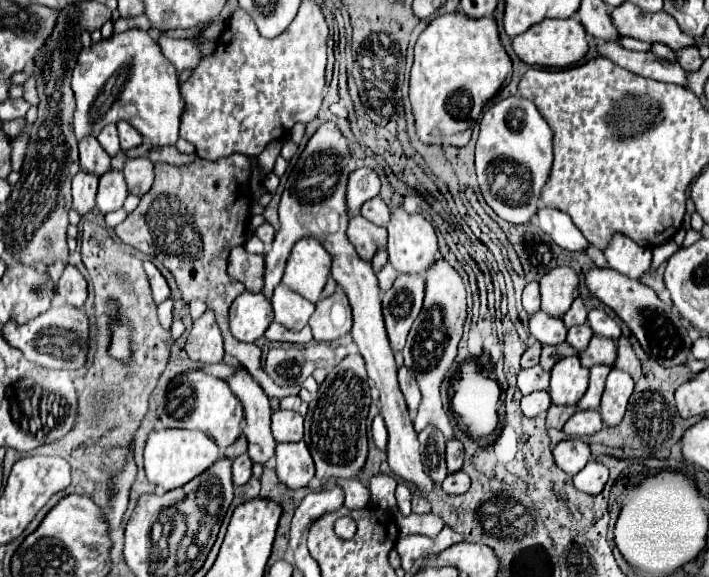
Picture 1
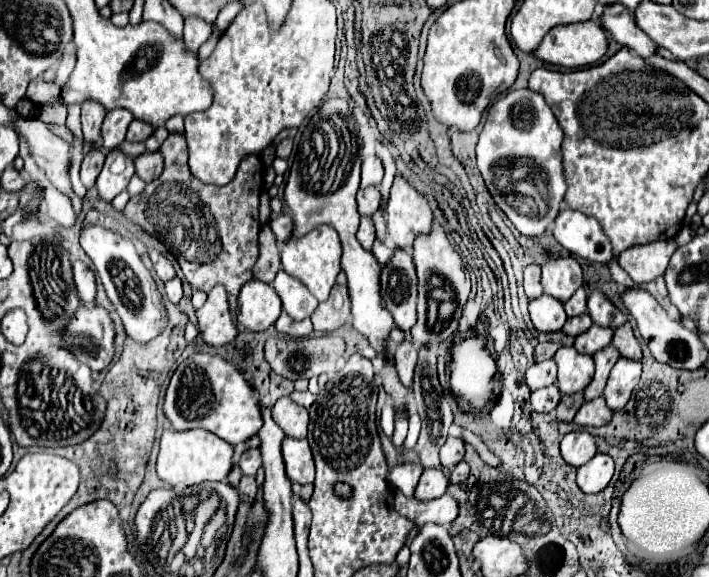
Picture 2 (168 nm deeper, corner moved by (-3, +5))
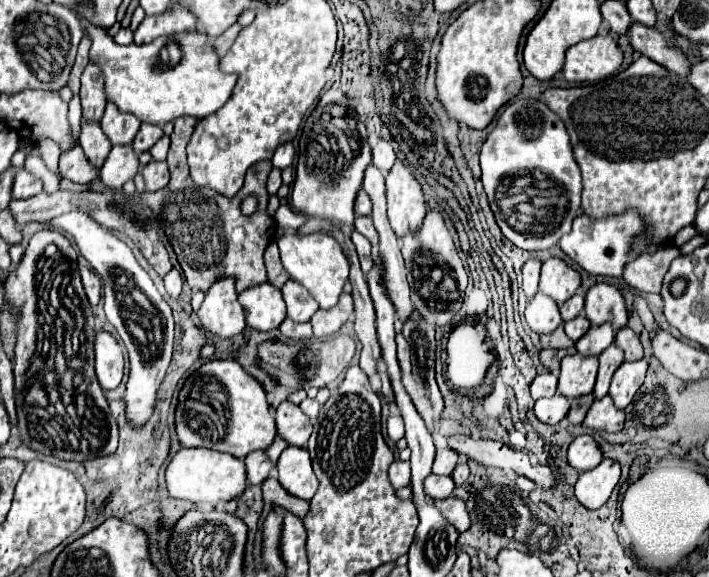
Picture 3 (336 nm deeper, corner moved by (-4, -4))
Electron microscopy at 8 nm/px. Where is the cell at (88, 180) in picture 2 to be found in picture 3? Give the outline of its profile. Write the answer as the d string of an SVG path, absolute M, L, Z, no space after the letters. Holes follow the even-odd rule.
M82 117L82 129L80 129L80 139L78 145L84 149L86 157L96 165L102 167L106 155L112 149L112 143L108 141L108 137L104 135L104 131L100 129L98 123L88 123L88 119Z

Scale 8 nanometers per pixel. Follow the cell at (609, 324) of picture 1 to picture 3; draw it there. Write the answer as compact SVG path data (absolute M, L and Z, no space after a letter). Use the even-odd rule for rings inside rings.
M598 283L588 289L584 313L592 325L612 323L614 329L620 329L628 323L624 295L618 287L608 283Z

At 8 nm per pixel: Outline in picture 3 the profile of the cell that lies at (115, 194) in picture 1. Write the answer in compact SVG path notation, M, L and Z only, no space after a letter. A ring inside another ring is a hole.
M124 145L124 147L112 147L112 151L108 153L104 165L102 165L102 173L100 179L110 187L120 191L122 185L132 179L138 173L138 155L134 153L132 145Z

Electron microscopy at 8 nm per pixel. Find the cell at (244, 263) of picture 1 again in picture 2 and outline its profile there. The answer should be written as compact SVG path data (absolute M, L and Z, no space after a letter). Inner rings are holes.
M263 226L259 232L259 258L253 266L253 278L261 280L265 284L271 284L279 266L281 266L281 262L279 262L277 240L275 240L273 232L269 230L269 226Z

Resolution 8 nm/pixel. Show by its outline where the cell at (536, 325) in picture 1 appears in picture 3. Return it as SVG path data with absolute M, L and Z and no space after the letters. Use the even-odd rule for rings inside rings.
M536 293L526 305L526 323L536 333L552 333L562 325L558 305L544 293Z

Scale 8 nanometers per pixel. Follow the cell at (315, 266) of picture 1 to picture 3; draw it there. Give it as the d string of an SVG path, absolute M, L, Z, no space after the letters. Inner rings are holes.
M292 232L285 233L282 239L278 239L278 247L280 247L282 265L290 273L290 277L294 281L302 283L322 309L334 307L338 303L342 287L348 279L348 259L342 253L340 243L332 235L326 235L326 233L296 235L295 232Z

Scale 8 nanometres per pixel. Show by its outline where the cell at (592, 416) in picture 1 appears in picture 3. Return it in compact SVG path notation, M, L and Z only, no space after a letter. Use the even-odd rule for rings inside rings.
M606 395L602 399L596 399L594 405L588 409L584 425L590 427L590 429L608 431L608 433L622 431L622 427L624 427L624 411L618 409L612 403L610 395Z

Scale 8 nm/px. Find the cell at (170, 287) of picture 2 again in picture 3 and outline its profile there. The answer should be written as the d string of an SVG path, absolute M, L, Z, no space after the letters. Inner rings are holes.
M170 269L168 275L164 275L164 287L166 287L166 291L170 293L172 299L178 299L178 295L182 291L182 277L176 269Z

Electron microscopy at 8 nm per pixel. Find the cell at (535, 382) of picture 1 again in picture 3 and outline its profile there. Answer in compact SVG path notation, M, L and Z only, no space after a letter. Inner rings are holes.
M544 373L544 375L538 375L532 385L530 385L530 391L532 391L532 397L534 399L542 399L542 397L552 397L556 393L556 383L558 383L558 377L554 373Z

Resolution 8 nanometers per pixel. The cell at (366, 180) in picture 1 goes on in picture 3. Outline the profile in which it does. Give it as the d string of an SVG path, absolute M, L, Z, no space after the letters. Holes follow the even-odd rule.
M380 139L380 141L376 143L376 147L372 149L372 163L374 163L382 173L388 173L388 171L392 169L394 161L396 161L396 153L394 153L392 145L390 145L388 141Z

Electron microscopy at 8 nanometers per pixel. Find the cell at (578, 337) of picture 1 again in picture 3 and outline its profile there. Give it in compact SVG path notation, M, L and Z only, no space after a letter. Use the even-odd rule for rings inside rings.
M578 315L576 319L564 323L564 331L572 341L578 341L588 329L590 329L590 323L588 323L588 319L584 315Z

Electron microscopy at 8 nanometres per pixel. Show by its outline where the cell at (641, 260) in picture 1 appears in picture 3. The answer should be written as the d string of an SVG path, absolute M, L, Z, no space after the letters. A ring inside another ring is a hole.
M670 245L658 249L654 255L642 253L624 269L624 281L642 293L660 293L662 279L670 263L680 255L680 249Z

